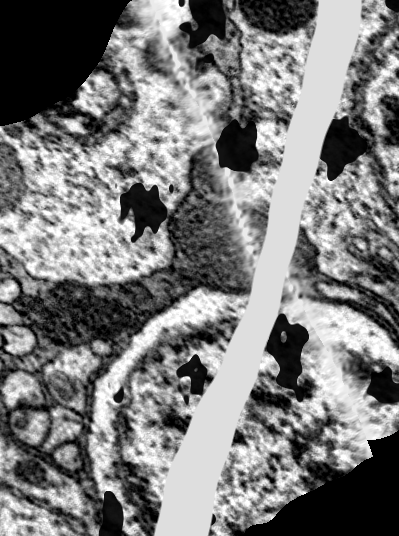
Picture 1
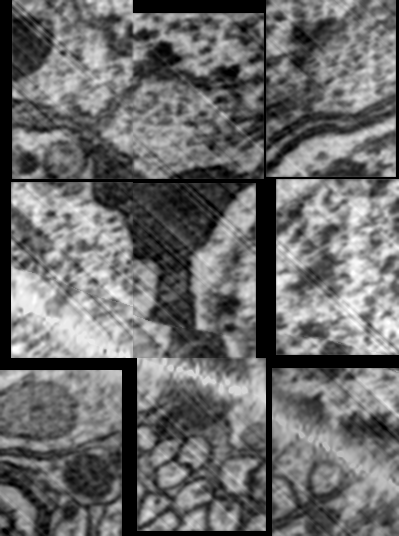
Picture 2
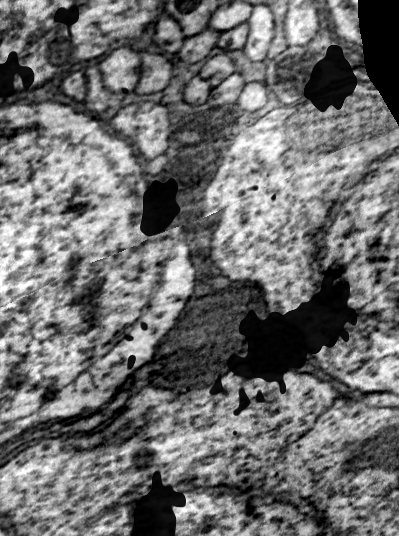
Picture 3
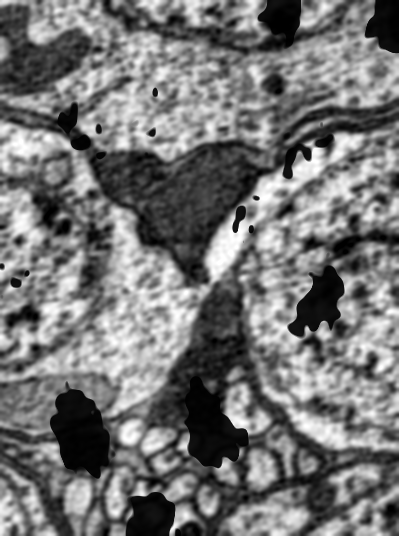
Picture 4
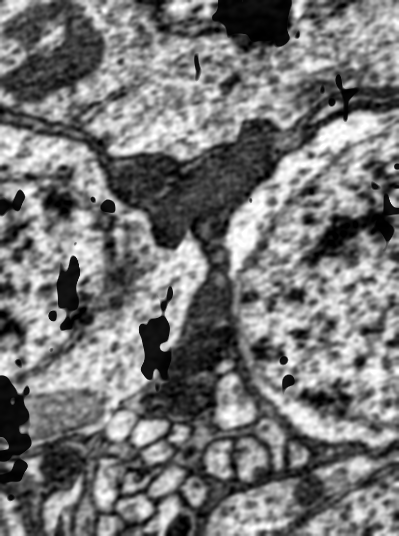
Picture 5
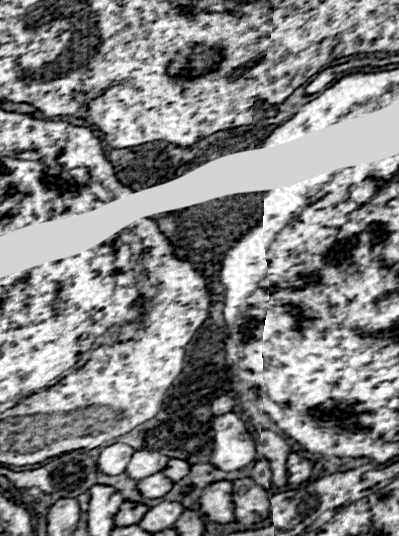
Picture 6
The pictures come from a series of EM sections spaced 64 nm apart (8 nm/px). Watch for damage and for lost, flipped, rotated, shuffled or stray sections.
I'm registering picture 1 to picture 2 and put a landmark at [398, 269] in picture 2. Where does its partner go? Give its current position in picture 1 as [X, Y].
[312, 466]

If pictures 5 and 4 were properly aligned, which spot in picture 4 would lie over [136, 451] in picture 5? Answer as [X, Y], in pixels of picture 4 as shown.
[146, 458]

